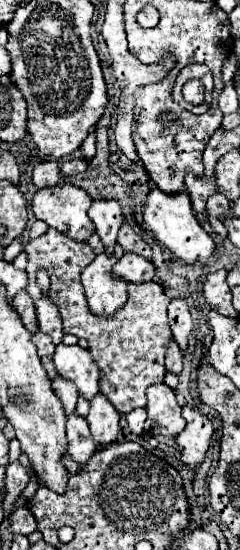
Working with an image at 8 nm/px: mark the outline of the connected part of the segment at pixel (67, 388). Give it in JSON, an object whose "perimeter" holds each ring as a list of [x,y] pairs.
{"perimeter":[[[56,377],[52,381],[52,387],[56,389],[56,395],[60,397],[64,409],[66,409],[66,415],[74,411],[76,407],[76,399],[78,399],[78,393],[76,393],[76,385],[72,385],[72,381],[64,381],[64,377]]]}

